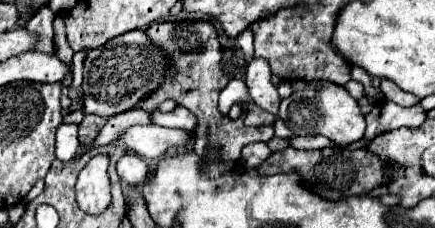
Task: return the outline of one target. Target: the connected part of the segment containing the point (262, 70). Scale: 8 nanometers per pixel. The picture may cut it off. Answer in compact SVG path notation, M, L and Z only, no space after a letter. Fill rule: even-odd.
M252 57L248 67L246 67L246 85L250 89L250 97L256 105L266 109L274 117L278 117L280 97L278 97L276 87L272 85L270 77L272 77L272 73L270 73L270 67L268 67L266 59Z

